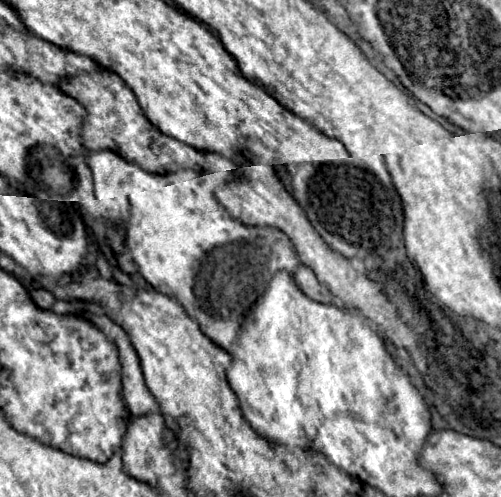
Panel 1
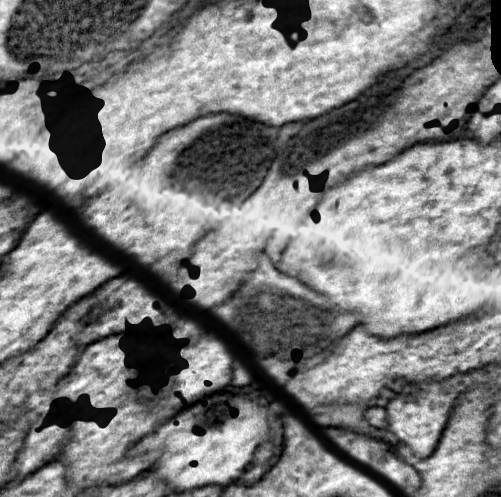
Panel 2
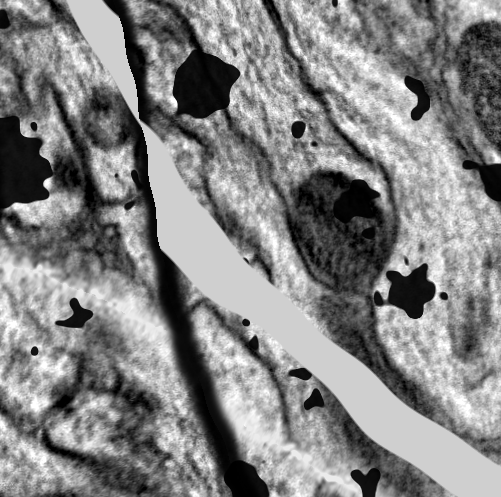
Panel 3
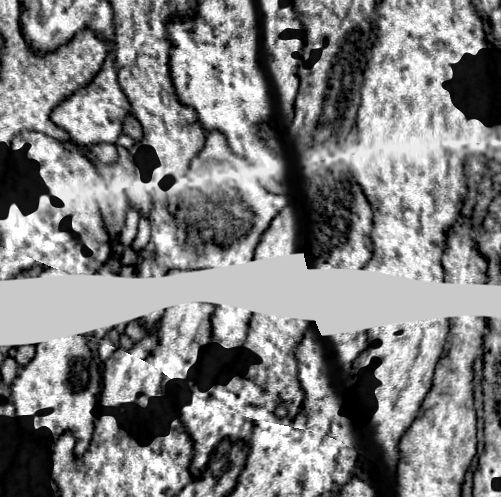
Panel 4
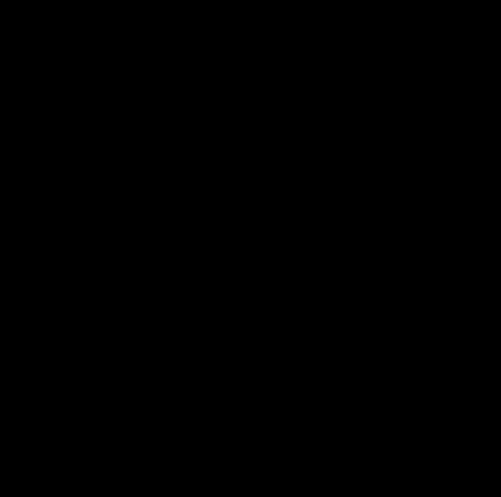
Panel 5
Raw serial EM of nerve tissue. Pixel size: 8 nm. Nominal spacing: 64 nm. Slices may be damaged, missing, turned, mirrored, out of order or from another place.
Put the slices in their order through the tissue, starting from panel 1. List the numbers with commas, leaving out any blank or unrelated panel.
1, 3, 2, 4

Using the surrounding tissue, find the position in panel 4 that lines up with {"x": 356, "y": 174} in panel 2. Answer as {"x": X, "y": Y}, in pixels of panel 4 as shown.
{"x": 291, "y": 93}

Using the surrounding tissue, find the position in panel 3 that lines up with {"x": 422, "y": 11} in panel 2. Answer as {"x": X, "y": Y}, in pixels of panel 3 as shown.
{"x": 474, "y": 434}

